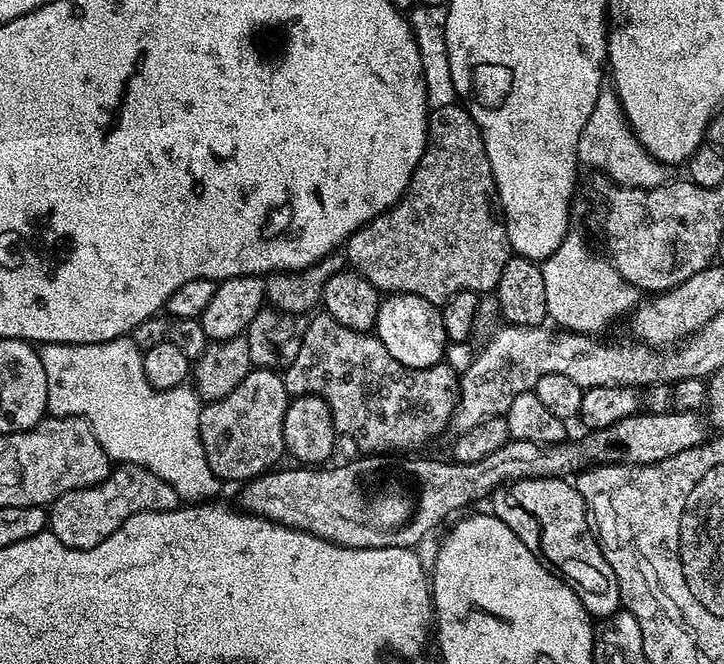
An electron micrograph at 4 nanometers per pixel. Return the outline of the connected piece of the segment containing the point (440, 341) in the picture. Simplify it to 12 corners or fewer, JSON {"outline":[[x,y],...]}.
{"outline":[[381,299],[374,334],[402,366],[429,368],[450,343],[440,308]]}

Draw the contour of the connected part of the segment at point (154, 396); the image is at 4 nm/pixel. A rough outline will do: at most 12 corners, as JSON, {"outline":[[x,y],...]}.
{"outline":[[131,335],[45,344],[48,412],[184,502],[222,481],[191,387],[146,382]]}

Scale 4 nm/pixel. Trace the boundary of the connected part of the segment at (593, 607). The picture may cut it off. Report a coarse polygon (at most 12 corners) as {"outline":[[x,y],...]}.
{"outline":[[555,476],[493,490],[506,522],[589,616],[621,611],[575,483]]}

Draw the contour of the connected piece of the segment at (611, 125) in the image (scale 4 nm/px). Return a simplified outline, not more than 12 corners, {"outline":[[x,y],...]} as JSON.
{"outline":[[601,88],[578,138],[581,165],[657,188],[665,165],[638,142],[616,89]]}

